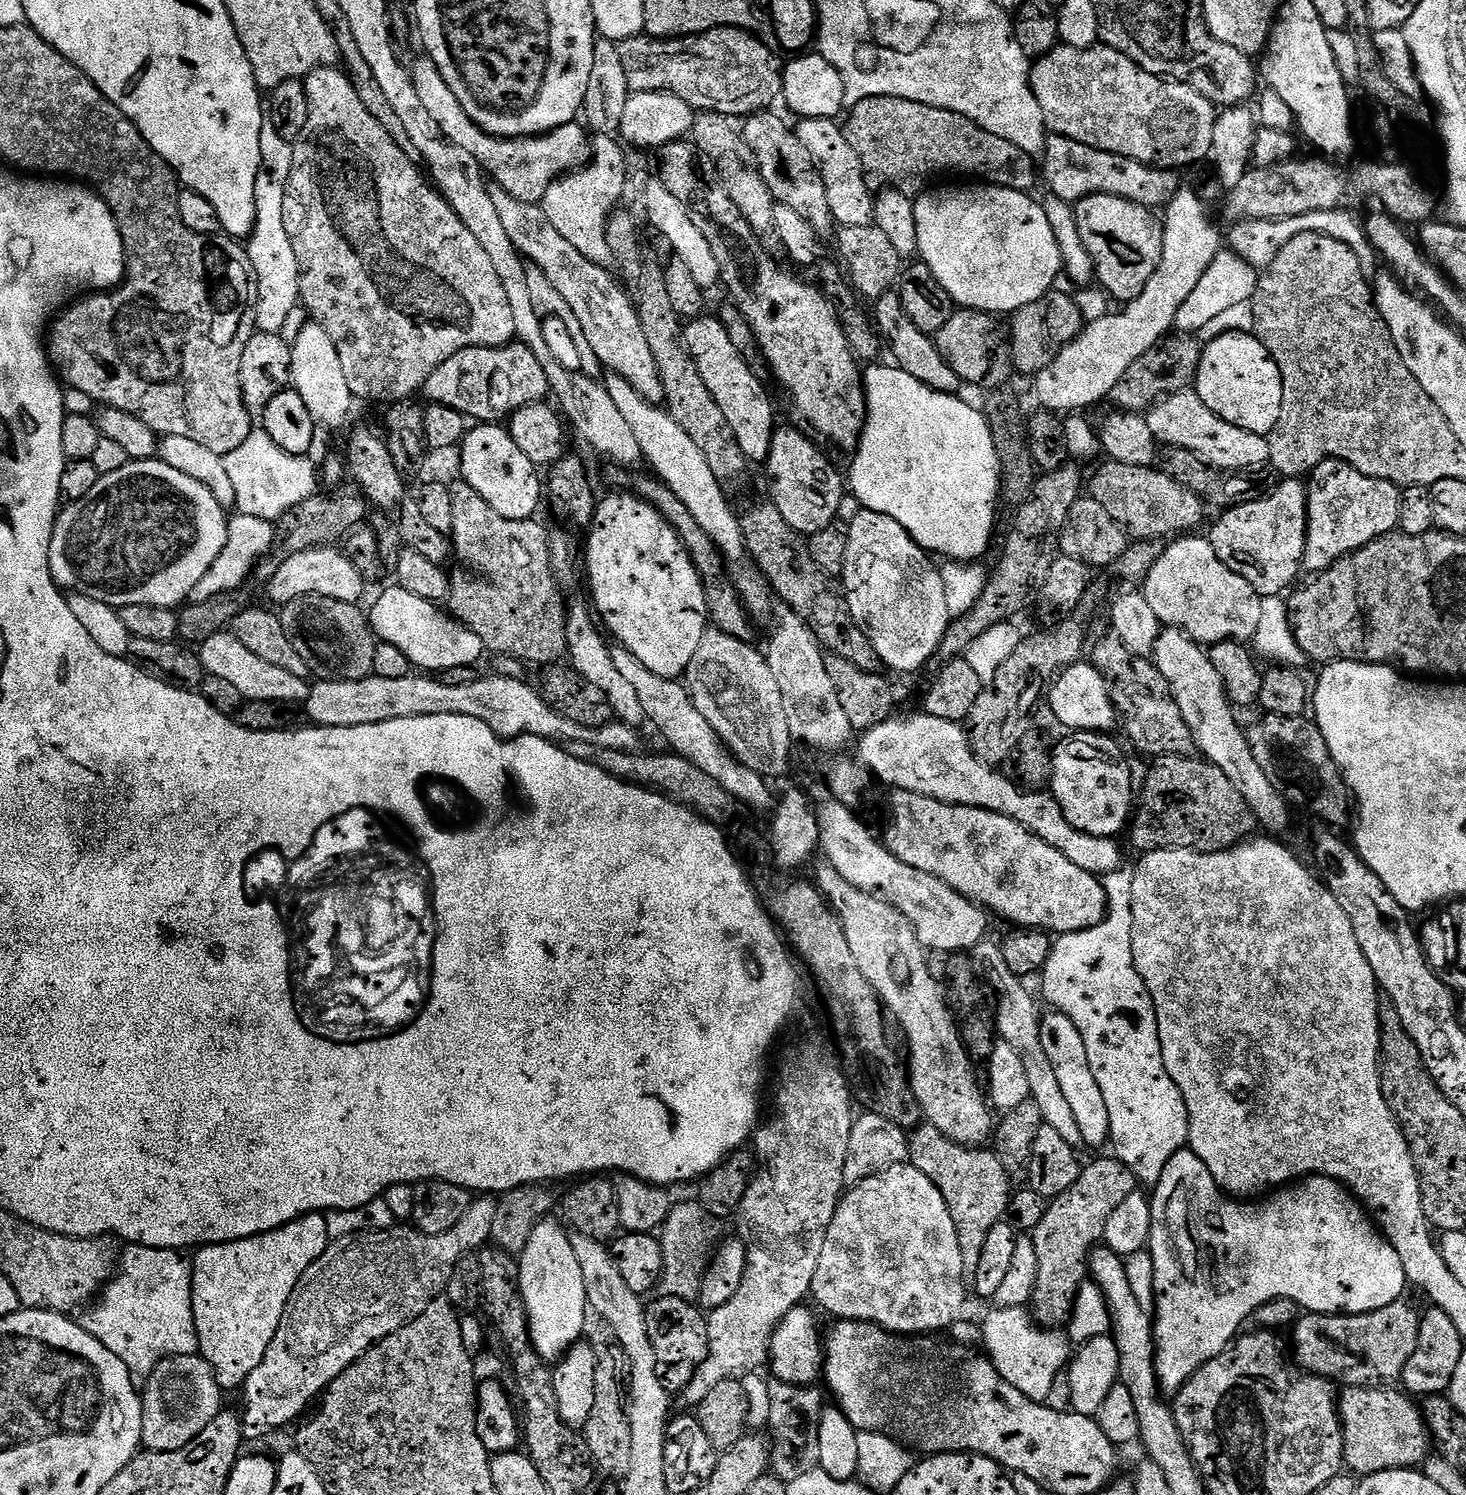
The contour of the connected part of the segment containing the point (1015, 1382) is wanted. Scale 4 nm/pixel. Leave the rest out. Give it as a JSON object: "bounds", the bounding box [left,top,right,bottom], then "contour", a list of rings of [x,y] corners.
{"bounds":[982,1306,1070,1402],"contour":[[[996,1306],[993,1309],[984,1322],[982,1321],[982,1347],[985,1348],[983,1351],[998,1370],[998,1374],[1002,1374],[1002,1378],[1006,1378],[1006,1382],[1010,1382],[1010,1386],[1022,1390],[1022,1394],[1026,1394],[1026,1398],[1043,1402],[1046,1394],[1050,1394],[1050,1386],[1054,1386],[1054,1378],[1061,1376],[1069,1363],[1070,1341],[1067,1335],[1060,1330],[1041,1328],[1024,1308]]]}

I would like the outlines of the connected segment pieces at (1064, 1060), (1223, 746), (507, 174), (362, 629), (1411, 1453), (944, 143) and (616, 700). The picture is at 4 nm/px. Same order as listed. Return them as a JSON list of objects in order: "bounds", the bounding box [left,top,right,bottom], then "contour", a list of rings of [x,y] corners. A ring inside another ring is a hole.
[{"bounds":[1041,1011,1110,1148],"contour":[[[1049,1011],[1041,1019],[1042,1050],[1050,1058],[1054,1066],[1054,1074],[1058,1074],[1058,1082],[1062,1082],[1062,1095],[1074,1110],[1074,1118],[1078,1118],[1078,1130],[1082,1134],[1087,1147],[1100,1148],[1110,1140],[1110,1114],[1106,1111],[1106,1102],[1098,1081],[1094,1079],[1094,1070],[1090,1070],[1090,1057],[1086,1055],[1086,1042],[1082,1042],[1082,1034],[1078,1034],[1078,1026],[1061,1012]]]},{"bounds":[1150,627,1292,834],"contour":[[[1165,627],[1150,659],[1162,678],[1166,678],[1172,696],[1178,702],[1178,710],[1186,726],[1190,726],[1192,743],[1198,749],[1199,755],[1209,764],[1218,766],[1218,770],[1222,770],[1222,774],[1230,778],[1234,790],[1238,790],[1238,794],[1246,798],[1250,810],[1256,816],[1257,825],[1268,831],[1265,833],[1280,834],[1276,832],[1286,831],[1292,820],[1288,813],[1289,801],[1272,785],[1270,778],[1262,774],[1262,766],[1254,762],[1245,729],[1240,729],[1240,724],[1236,721],[1234,705],[1229,700],[1222,678],[1218,670],[1214,670],[1207,651],[1184,632]]]},{"bounds":[410,58,590,204],"contour":[[[421,58],[416,65],[411,65],[410,71],[426,111],[434,118],[434,122],[438,122],[448,142],[462,146],[470,158],[479,162],[491,183],[506,190],[510,198],[518,198],[518,202],[540,204],[554,181],[579,169],[589,159],[590,136],[583,123],[563,124],[543,136],[518,136],[514,140],[508,140],[505,136],[488,136],[469,118],[466,110],[462,110],[462,102],[454,98],[450,86],[446,86],[446,78],[438,74],[438,66],[434,66],[432,60]]]},{"bounds":[278,596,378,680],"contour":[[[303,596],[294,598],[290,603],[279,609],[278,615],[282,622],[282,630],[286,630],[286,638],[294,645],[294,650],[306,662],[309,673],[316,680],[364,680],[374,670],[374,650],[378,637],[372,631],[369,617],[360,609],[359,603],[338,602],[338,598],[325,596]]]},{"bounds":[1338,1387,1430,1478],"contour":[[[1345,1387],[1339,1393],[1338,1407],[1344,1431],[1344,1462],[1349,1473],[1363,1478],[1399,1468],[1412,1470],[1429,1459],[1430,1433],[1424,1426],[1421,1405],[1403,1391],[1395,1387]]]},{"bounds":[843,96,1038,198],"contour":[[[875,96],[866,98],[862,106],[851,109],[847,116],[848,124],[843,125],[844,133],[850,146],[854,146],[865,173],[872,178],[877,176],[881,185],[896,188],[913,198],[929,187],[928,180],[943,172],[957,172],[960,176],[968,176],[964,178],[975,178],[986,184],[996,184],[1000,188],[1019,192],[1031,193],[1036,180],[1038,184],[1038,164],[1033,156],[1026,154],[1026,150],[1018,150],[1014,142],[1006,142],[1006,138],[998,138],[998,134],[982,130],[982,126],[970,122],[970,118],[962,118],[962,114],[926,106],[922,102],[910,102],[906,98]]]},{"bounds":[566,603,646,726],"contour":[[[569,603],[567,605],[566,646],[568,651],[566,656],[570,661],[570,667],[578,674],[582,674],[582,678],[586,678],[586,682],[598,686],[598,690],[602,690],[606,694],[612,707],[612,715],[619,723],[633,726],[640,726],[640,723],[643,725],[646,717],[642,710],[642,701],[638,698],[637,692],[631,688],[630,682],[626,682],[626,678],[622,678],[621,672],[614,666],[609,641],[606,639],[605,633],[598,627],[589,605],[585,604]],[[591,615],[594,621],[592,621]],[[595,623],[598,629],[596,629]],[[603,635],[606,641],[604,641]]]}]

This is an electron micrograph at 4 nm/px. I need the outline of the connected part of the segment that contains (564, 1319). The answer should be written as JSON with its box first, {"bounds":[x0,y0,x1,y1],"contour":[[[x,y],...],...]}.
{"bounds":[519,1218,589,1362],"contour":[[[545,1218],[538,1225],[538,1242],[524,1247],[519,1253],[520,1265],[520,1297],[524,1299],[526,1314],[528,1315],[528,1334],[532,1345],[538,1354],[547,1362],[555,1362],[585,1335],[586,1319],[584,1312],[589,1311],[586,1298],[586,1286],[582,1282],[582,1266],[578,1266],[578,1258],[574,1255],[574,1246],[568,1241],[569,1233],[559,1219]]]}

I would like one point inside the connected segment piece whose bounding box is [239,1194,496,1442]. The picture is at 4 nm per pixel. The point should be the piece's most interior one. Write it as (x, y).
(363, 1288)

